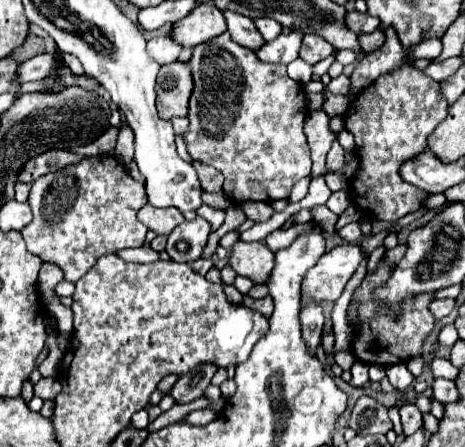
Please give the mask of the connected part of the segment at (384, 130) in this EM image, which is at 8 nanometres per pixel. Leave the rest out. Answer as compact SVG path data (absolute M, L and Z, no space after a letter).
M409 57L409 63L405 63L401 69L395 69L387 75L381 75L375 83L371 83L367 89L363 89L357 99L353 101L353 111L351 115L345 117L345 129L353 133L355 137L355 149L357 155L361 159L361 173L351 179L351 199L357 207L361 207L361 211L369 211L375 213L377 219L381 221L397 221L401 217L405 217L407 213L413 213L419 209L421 201L427 197L425 191L405 183L399 177L399 167L415 157L417 153L427 149L427 137L429 133L435 129L437 123L441 123L447 115L447 103L439 93L439 83L435 83L433 79L425 77L421 71L411 67L413 57Z

